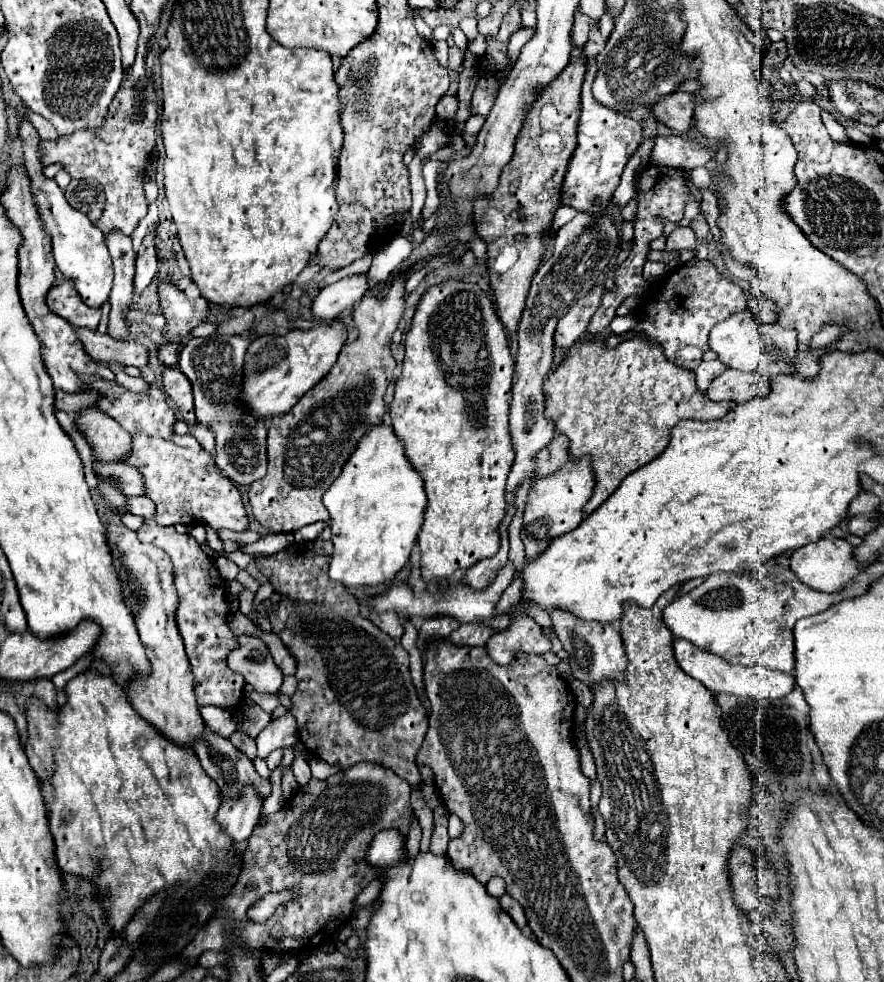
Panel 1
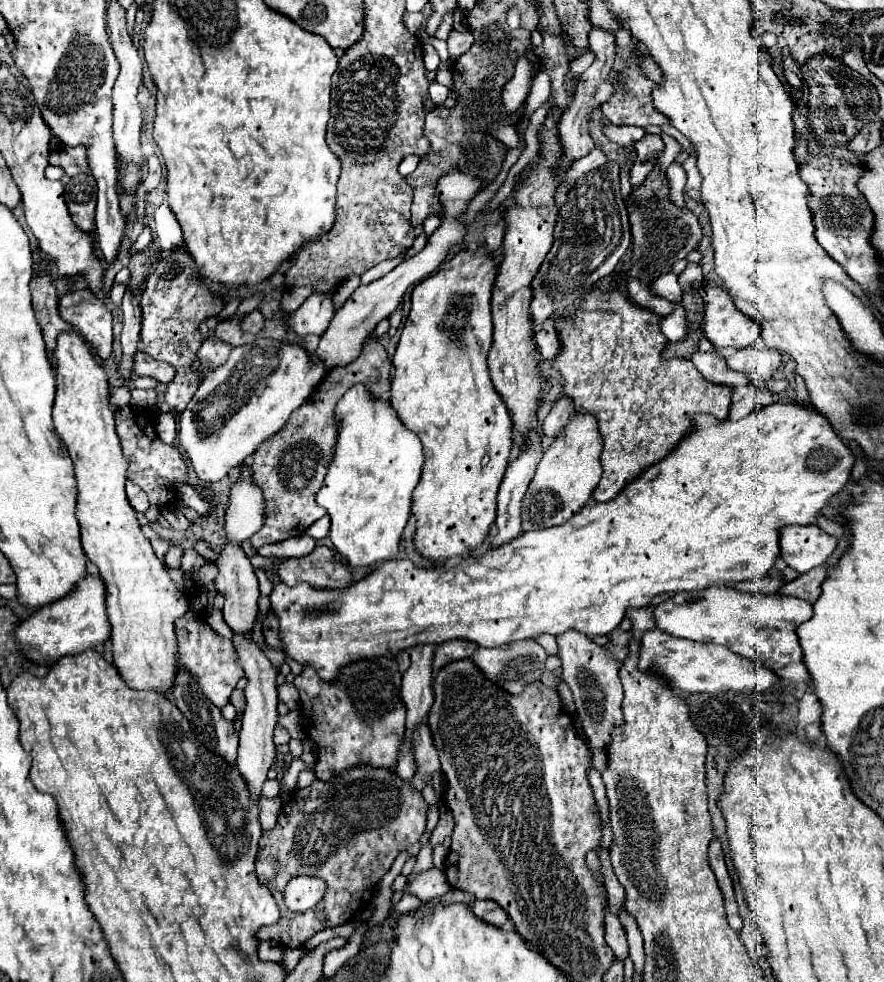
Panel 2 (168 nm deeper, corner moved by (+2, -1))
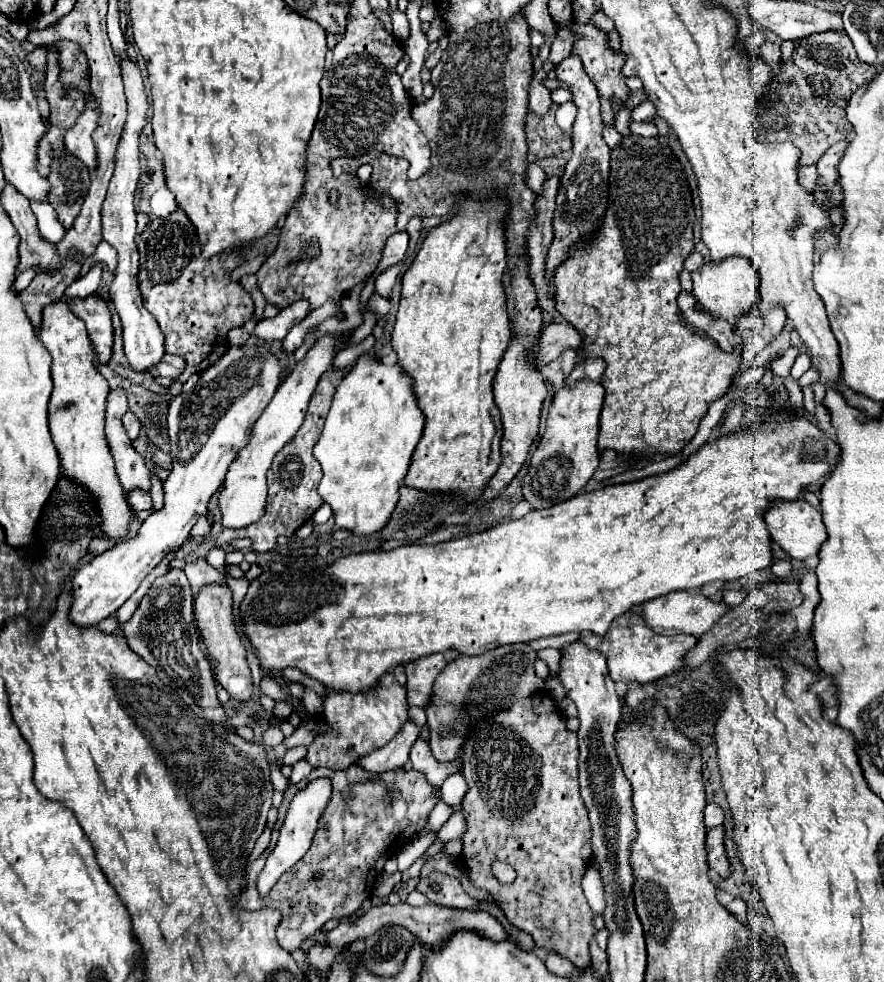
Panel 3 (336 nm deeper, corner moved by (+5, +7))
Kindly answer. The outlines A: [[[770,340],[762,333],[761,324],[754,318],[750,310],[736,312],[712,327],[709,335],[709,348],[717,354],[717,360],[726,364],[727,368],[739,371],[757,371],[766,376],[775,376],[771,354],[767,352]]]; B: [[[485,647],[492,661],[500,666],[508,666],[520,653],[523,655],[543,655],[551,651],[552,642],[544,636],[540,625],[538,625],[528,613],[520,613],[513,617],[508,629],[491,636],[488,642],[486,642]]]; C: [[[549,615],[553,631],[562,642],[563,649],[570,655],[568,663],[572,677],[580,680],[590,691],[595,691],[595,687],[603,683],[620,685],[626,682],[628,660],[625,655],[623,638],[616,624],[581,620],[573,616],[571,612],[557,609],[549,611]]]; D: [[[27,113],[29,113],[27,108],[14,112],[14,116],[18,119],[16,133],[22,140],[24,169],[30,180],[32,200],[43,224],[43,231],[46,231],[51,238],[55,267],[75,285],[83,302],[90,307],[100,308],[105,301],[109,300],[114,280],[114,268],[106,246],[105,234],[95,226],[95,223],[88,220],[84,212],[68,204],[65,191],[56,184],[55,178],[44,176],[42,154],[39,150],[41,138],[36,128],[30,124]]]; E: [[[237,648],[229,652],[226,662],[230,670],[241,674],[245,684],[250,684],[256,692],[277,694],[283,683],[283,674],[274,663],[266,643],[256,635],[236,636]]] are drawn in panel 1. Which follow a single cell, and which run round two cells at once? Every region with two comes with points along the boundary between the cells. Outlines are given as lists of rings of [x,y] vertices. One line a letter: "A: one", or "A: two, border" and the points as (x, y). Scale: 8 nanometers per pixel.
A: one
B: one
C: one
D: one
E: one

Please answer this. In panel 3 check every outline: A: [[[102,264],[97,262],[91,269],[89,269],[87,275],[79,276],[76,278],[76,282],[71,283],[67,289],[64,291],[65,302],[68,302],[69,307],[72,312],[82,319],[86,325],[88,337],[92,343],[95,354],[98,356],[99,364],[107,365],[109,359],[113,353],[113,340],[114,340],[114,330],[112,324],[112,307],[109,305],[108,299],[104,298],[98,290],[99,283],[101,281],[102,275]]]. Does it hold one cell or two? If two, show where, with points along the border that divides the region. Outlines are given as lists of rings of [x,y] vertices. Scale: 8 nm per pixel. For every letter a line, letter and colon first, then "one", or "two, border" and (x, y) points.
A: two, border (97, 292), (92, 292), (83, 297), (66, 297)

